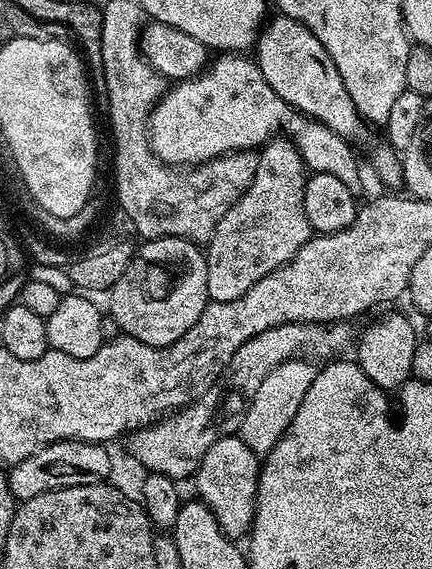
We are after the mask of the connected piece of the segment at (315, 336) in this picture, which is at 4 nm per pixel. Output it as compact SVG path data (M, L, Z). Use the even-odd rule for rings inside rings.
M286 322L280 326L269 328L269 332L261 332L253 336L253 340L245 340L237 352L233 352L233 360L223 369L219 380L204 392L195 402L190 402L187 406L182 406L180 410L172 410L171 413L163 415L162 418L156 418L150 426L143 426L140 430L130 431L125 438L125 449L136 457L150 473L160 473L161 476L167 476L174 480L181 478L190 479L195 470L201 464L205 452L209 452L212 442L217 437L217 431L211 425L215 422L215 417L219 414L219 401L223 398L226 390L247 390L254 392L258 388L259 382L269 376L271 370L276 370L282 362L289 362L295 359L299 360L331 360L347 346L347 341L351 338L350 325L347 322Z

